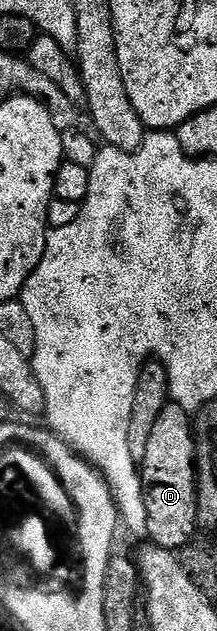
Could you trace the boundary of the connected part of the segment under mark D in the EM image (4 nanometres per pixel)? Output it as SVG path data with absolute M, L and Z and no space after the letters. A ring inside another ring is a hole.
M174 403L163 408L149 435L149 444L145 446L141 476L150 544L172 551L185 548L192 537L196 536L199 523L195 490L195 434L193 417L188 410Z

